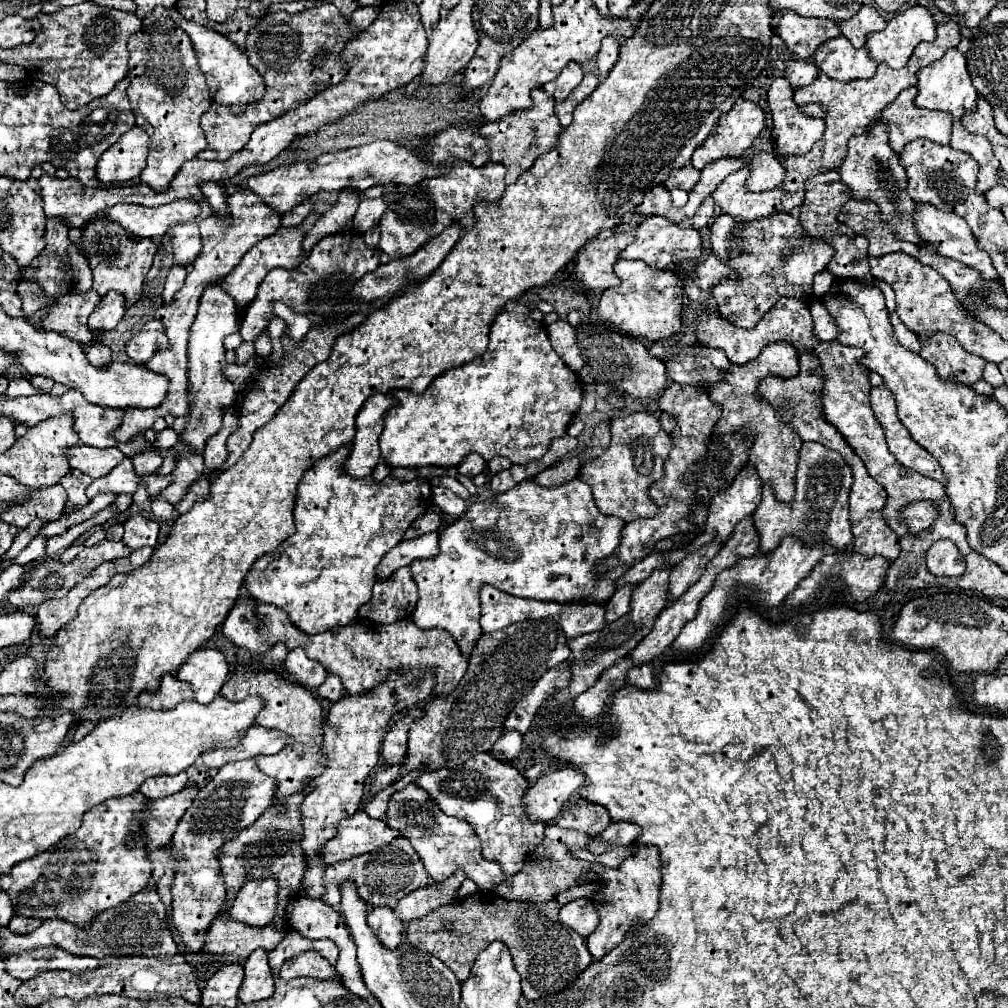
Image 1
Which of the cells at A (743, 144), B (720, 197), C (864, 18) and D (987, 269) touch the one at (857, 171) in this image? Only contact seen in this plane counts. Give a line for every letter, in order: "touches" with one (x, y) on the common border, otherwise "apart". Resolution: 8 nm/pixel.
A: apart
B: touches (850, 138)
C: apart
D: touches (914, 224)

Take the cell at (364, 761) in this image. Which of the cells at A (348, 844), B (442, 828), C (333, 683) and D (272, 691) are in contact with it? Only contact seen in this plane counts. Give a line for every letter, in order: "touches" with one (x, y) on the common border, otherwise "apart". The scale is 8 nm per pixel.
A: touches (335, 835)
B: apart
C: touches (336, 700)
D: touches (321, 751)

